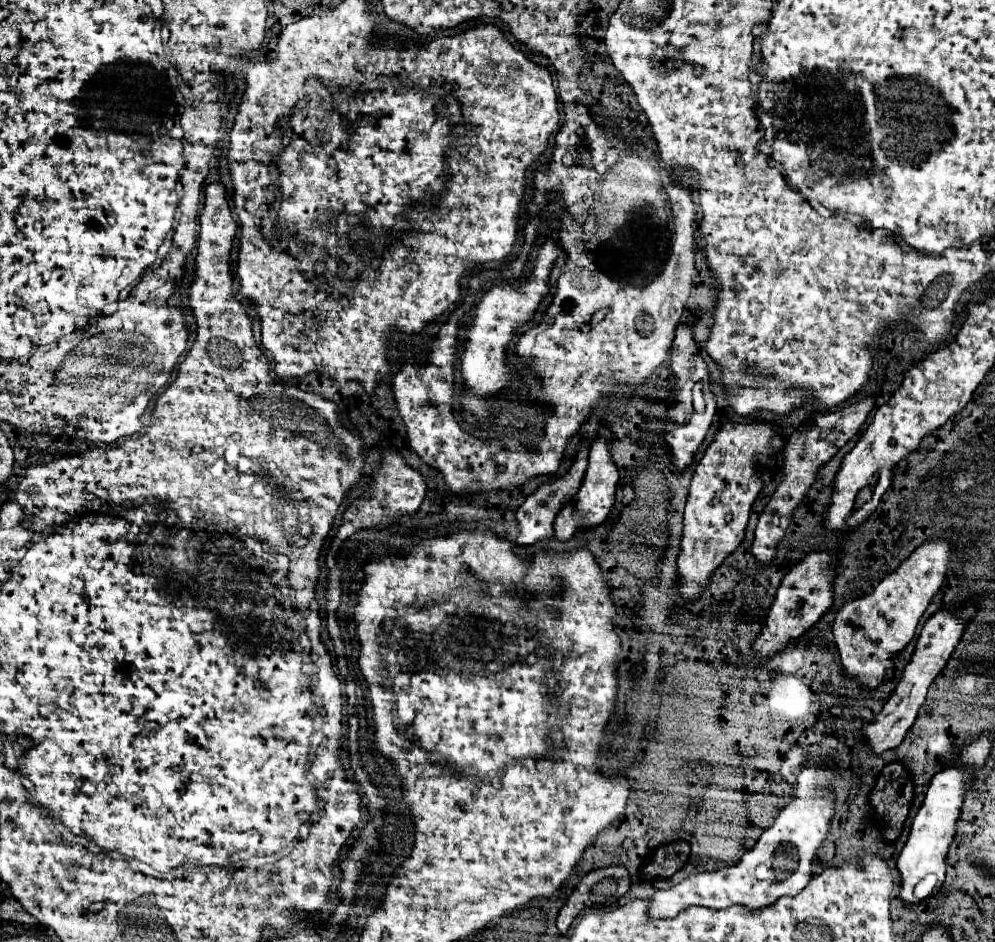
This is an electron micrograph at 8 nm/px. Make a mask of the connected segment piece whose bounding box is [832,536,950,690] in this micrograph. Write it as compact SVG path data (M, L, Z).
M948 536L920 546L904 560L896 572L886 576L872 594L846 602L832 624L834 642L840 652L840 664L848 678L858 680L860 686L876 690L888 674L892 660L910 644L916 634L918 620L922 618L932 596L940 590L950 562Z

